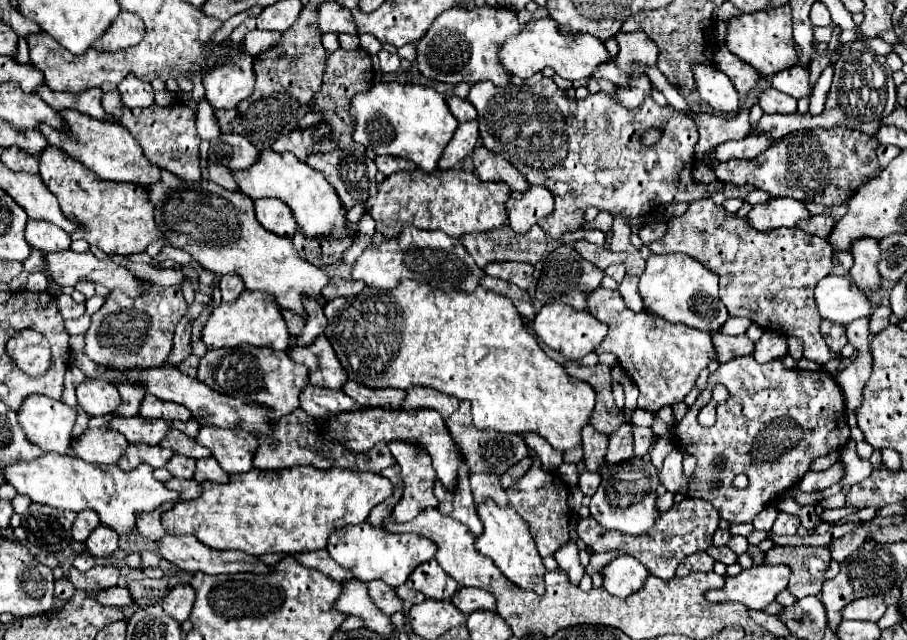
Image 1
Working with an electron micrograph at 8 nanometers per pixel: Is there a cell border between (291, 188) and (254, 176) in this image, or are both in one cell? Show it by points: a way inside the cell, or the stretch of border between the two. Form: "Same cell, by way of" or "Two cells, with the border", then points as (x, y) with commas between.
Same cell, by way of (273, 180)

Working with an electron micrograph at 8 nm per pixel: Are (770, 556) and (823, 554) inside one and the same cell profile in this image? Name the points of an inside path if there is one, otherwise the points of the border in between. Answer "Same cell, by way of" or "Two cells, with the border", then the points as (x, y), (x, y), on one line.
Same cell, by way of (799, 555)

